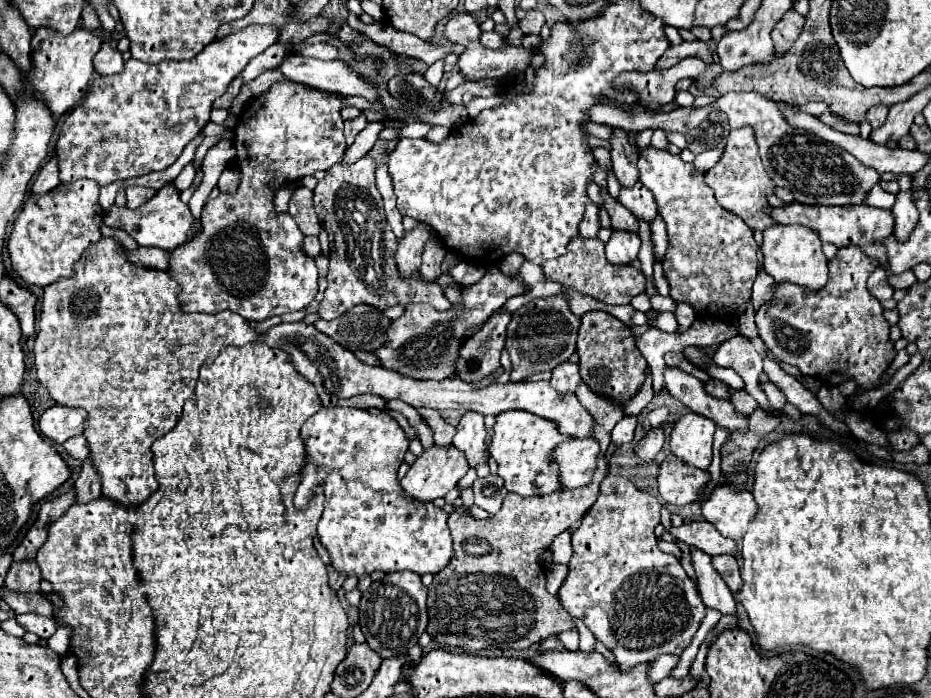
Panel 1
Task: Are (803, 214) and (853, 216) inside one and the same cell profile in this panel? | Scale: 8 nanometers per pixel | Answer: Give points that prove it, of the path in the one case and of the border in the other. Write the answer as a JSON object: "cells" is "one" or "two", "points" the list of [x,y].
{"cells":"one","points":[[812,216],[820,223],[849,220]]}

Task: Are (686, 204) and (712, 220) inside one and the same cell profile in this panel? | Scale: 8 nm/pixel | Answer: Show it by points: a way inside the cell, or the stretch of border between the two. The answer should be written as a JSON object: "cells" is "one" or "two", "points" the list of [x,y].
{"cells":"one","points":[[700,206]]}

